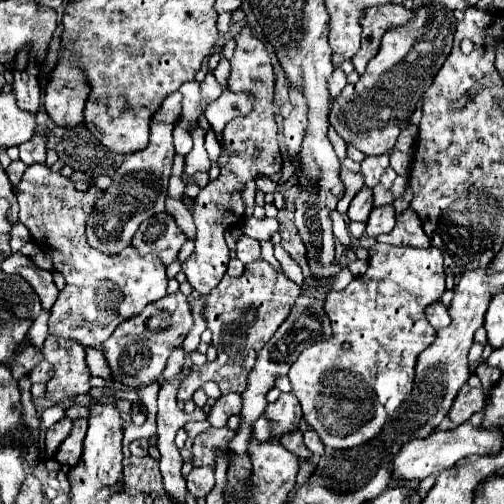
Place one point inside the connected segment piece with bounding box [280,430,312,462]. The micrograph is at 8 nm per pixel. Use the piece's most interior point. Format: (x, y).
(294, 443)

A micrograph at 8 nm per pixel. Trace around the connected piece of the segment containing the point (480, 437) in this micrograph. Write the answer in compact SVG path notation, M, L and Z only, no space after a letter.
M468 422L448 430L448 432L432 432L430 438L424 440L412 440L406 446L400 448L400 452L394 456L394 464L392 464L392 474L394 480L422 480L426 476L432 474L440 474L442 470L452 468L460 458L478 454L478 456L486 456L486 454L496 454L502 448L502 434L500 428L472 428Z

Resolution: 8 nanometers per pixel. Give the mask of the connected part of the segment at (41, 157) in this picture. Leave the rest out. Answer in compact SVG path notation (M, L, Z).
M34 134L26 144L22 144L20 146L20 160L26 166L44 164L46 162L46 138L40 134Z

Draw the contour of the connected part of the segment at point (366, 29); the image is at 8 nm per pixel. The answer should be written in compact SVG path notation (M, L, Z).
M384 4L378 8L370 8L362 18L362 46L352 58L358 74L366 70L366 64L376 56L380 48L382 36L392 30L408 24L414 10L406 10L400 4Z

